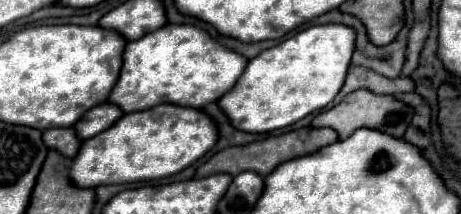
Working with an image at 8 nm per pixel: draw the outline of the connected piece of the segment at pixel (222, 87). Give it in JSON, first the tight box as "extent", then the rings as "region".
{"extent":[108,24,246,114],"region":[[[166,24],[140,40],[126,42],[120,78],[112,88],[108,102],[116,104],[124,114],[154,108],[158,104],[202,108],[220,100],[236,84],[244,68],[246,58],[218,46],[196,26]]]}

